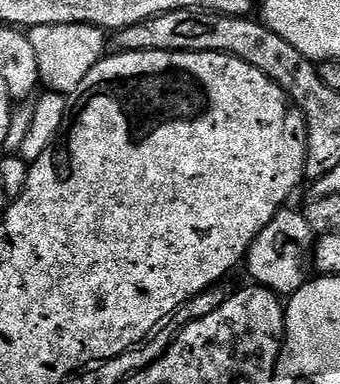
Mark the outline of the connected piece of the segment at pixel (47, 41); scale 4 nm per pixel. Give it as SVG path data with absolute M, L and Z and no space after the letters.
M85 24L37 25L28 31L30 44L36 53L40 85L48 92L73 96L81 81L100 61L105 48L106 31Z

